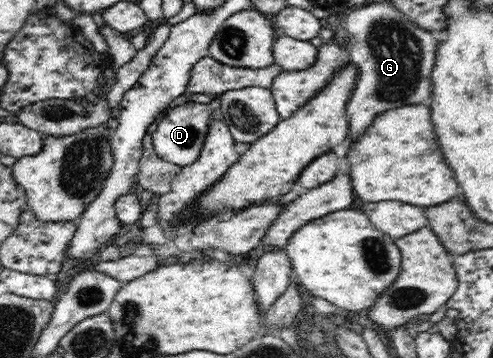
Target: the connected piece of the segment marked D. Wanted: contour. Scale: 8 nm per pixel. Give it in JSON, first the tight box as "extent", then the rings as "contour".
{"extent":[151,96,219,168],"contour":[[[218,96],[212,97],[213,100],[209,104],[201,104],[188,99],[169,108],[169,112],[161,118],[151,132],[152,142],[159,158],[181,168],[197,162],[205,144],[205,138],[211,130],[211,119],[219,110]]]}

